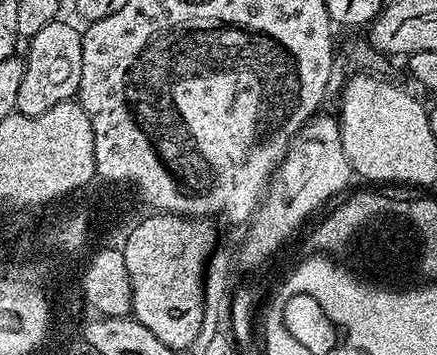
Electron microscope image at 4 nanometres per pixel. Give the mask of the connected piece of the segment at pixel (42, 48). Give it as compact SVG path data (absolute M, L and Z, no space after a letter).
M56 19L38 30L27 41L28 56L23 57L24 73L22 86L18 86L16 112L22 116L46 114L50 106L58 102L73 99L80 91L82 82L82 32L72 24L63 24L63 19Z

